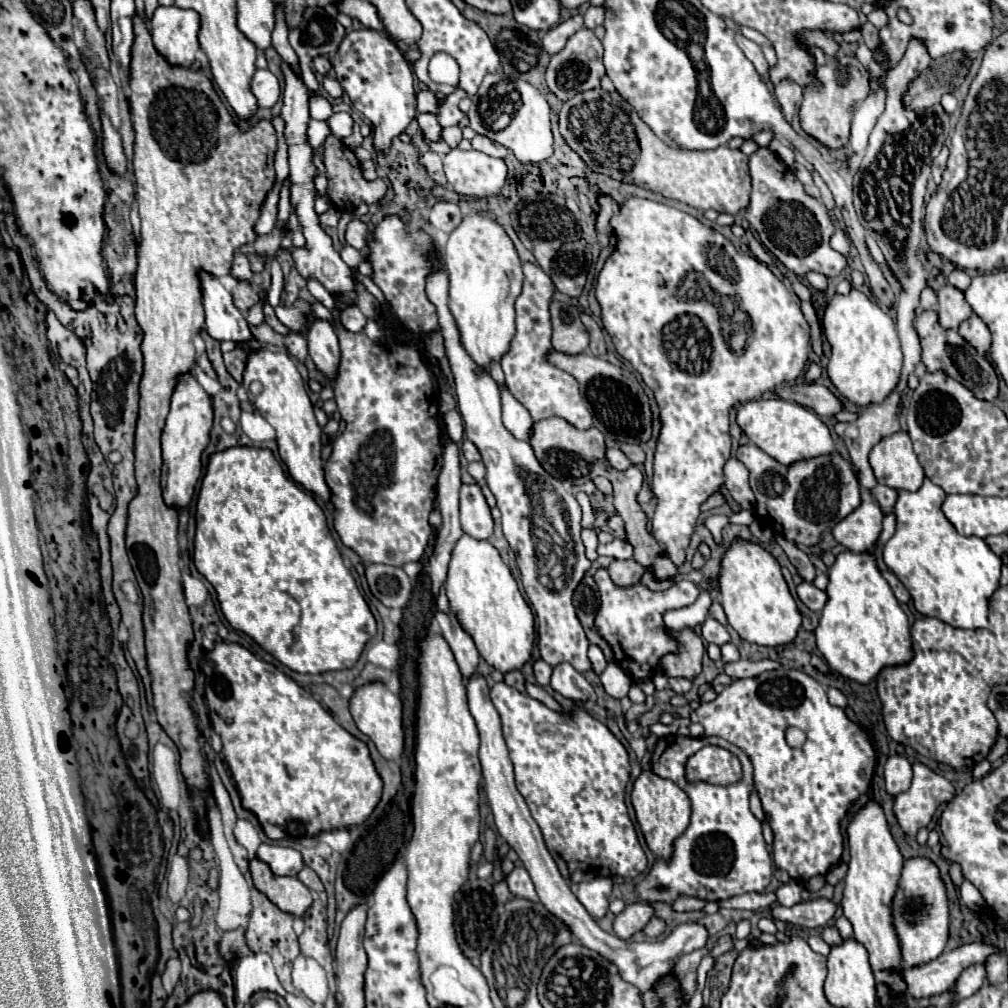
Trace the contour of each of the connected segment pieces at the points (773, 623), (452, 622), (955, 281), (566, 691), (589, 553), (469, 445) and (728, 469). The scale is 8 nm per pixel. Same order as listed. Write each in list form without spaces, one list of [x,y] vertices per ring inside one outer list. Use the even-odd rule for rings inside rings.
[[[734,539],[720,559],[718,589],[718,599],[724,607],[728,623],[744,641],[766,647],[778,647],[794,641],[802,617],[788,591],[776,557],[768,549],[754,541]]]
[[[436,611],[434,619],[438,625],[438,631],[442,633],[442,637],[446,639],[446,643],[450,645],[450,649],[454,653],[454,659],[458,663],[458,669],[460,669],[464,681],[468,681],[478,671],[478,659],[480,659],[472,637],[458,625],[458,621],[452,613],[446,615],[446,613]]]
[[[955,268],[948,276],[948,281],[950,281],[954,287],[964,292],[969,287],[971,278],[965,271],[960,268]]]
[[[560,663],[554,667],[554,673],[550,677],[550,687],[554,691],[558,691],[560,695],[564,695],[572,701],[578,701],[578,703],[596,701],[596,693],[592,689],[592,685],[570,663]]]
[[[582,529],[582,541],[584,541],[584,547],[586,547],[586,557],[590,561],[594,561],[598,557],[598,553],[596,553],[596,547],[598,547],[596,531],[594,529]]]
[[[464,439],[464,443],[462,443],[462,455],[464,455],[466,461],[480,461],[482,459],[476,445],[472,441],[468,441],[468,439]]]
[[[730,459],[724,465],[724,479],[726,479],[726,487],[732,495],[732,499],[742,507],[742,509],[754,509],[754,493],[750,489],[748,483],[748,469],[746,465],[742,465],[738,459]]]

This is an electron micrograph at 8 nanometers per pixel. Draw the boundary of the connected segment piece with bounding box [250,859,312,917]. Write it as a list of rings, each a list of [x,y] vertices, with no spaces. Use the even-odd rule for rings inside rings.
[[[258,859],[250,861],[250,873],[254,887],[262,891],[278,909],[294,917],[304,917],[312,905],[312,891],[298,881],[298,877],[278,877],[270,867]]]

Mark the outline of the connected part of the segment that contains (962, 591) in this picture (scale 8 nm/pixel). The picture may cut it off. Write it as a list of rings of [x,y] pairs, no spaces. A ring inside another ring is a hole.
[[[924,479],[918,491],[898,491],[894,505],[896,533],[882,549],[884,563],[910,591],[918,613],[936,617],[958,629],[980,629],[988,625],[988,601],[998,589],[1002,561],[980,537],[958,535],[942,513],[946,493]]]

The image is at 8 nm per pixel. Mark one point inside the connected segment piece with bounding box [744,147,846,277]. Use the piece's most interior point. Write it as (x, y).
(794, 227)

